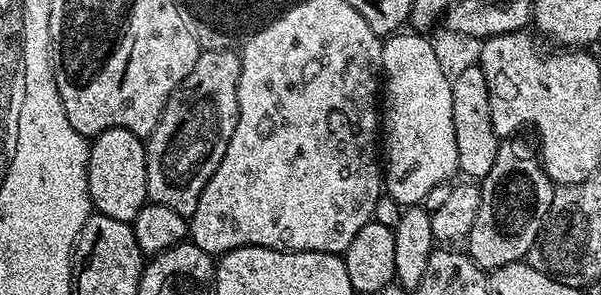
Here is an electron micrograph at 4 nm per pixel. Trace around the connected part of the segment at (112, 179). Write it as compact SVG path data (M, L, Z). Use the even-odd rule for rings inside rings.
M109 128L96 134L89 146L87 179L92 207L113 220L134 223L137 212L146 206L147 196L147 148L144 139L125 128Z

